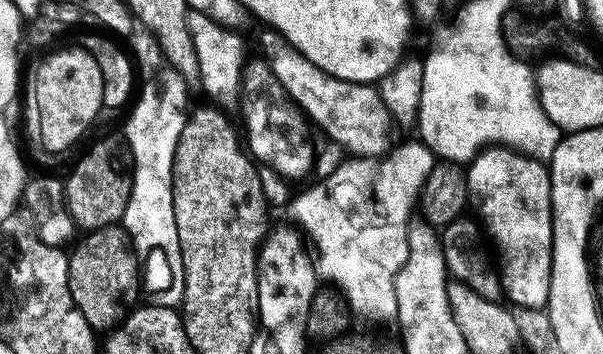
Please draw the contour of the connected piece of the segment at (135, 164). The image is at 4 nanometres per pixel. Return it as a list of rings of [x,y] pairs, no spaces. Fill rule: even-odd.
[[[169,71],[168,77],[164,80],[160,92],[148,88],[138,99],[131,105],[132,113],[128,116],[128,125],[125,126],[123,135],[126,137],[128,151],[132,153],[132,193],[130,194],[130,202],[124,211],[122,227],[128,233],[132,247],[137,253],[144,252],[161,252],[164,260],[168,263],[168,268],[176,274],[183,273],[184,263],[182,262],[182,254],[178,246],[178,226],[174,218],[174,202],[172,201],[172,163],[174,162],[174,150],[178,138],[184,129],[186,112],[183,108],[188,104],[188,92],[190,86],[185,83],[177,72]]]

